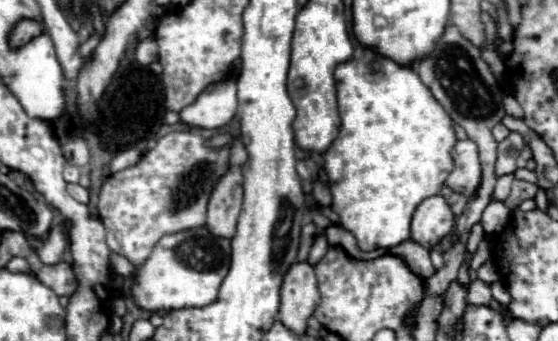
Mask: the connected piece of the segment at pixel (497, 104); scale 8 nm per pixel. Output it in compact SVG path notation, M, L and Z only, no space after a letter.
M454 25L446 27L446 31L442 33L442 39L438 39L436 49L428 57L414 61L414 69L420 73L420 79L430 87L432 95L440 101L440 105L446 109L446 113L452 115L454 123L464 127L464 131L468 133L468 139L474 141L478 147L480 165L482 165L482 179L480 179L476 193L468 199L464 213L456 221L458 241L466 243L472 225L480 221L482 211L490 203L492 191L494 191L496 179L498 179L494 173L498 143L492 137L492 127L496 127L502 121L502 117L506 115L506 111L502 107L500 85L496 83L496 77L490 71L488 63L482 59L480 49L474 43L470 43L468 39L464 39L462 33Z

